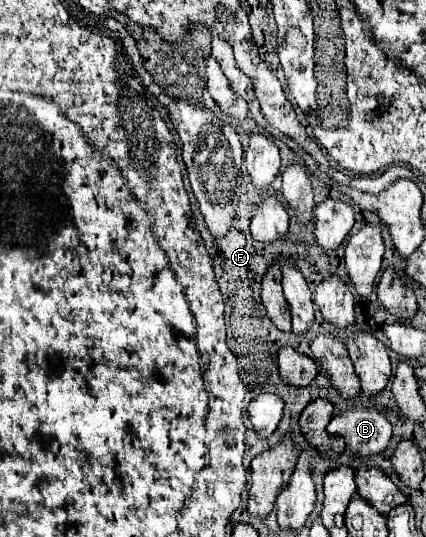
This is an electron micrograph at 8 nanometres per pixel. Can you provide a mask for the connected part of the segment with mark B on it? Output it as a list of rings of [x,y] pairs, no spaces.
[[[346,408],[328,424],[328,434],[342,436],[354,456],[374,456],[388,448],[392,424],[376,408]]]

